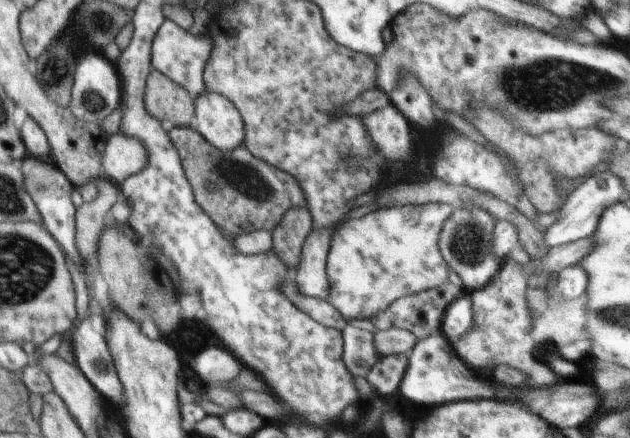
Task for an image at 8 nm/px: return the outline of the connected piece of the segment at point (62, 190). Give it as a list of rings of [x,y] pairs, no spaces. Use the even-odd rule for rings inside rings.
[[[29,155],[21,162],[22,171],[26,176],[26,189],[32,194],[34,201],[38,204],[39,212],[42,215],[44,227],[57,238],[58,244],[65,250],[66,256],[69,258],[71,266],[77,264],[77,274],[79,274],[79,264],[81,264],[80,252],[76,245],[76,206],[72,203],[71,193],[72,184],[70,180],[61,172],[51,160],[39,158],[39,156]]]

